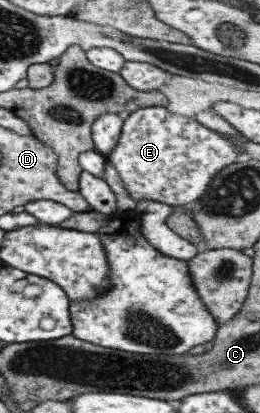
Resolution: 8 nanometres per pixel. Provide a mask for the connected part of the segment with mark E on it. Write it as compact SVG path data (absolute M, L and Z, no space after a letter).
M144 107L128 114L122 122L120 135L116 140L116 146L112 147L106 155L106 162L112 165L120 182L124 184L124 190L130 198L136 200L154 200L166 205L186 207L190 202L196 201L208 190L208 184L212 177L222 167L228 167L240 155L242 151L230 143L224 135L210 131L208 127L200 125L198 121L168 112L165 107Z

